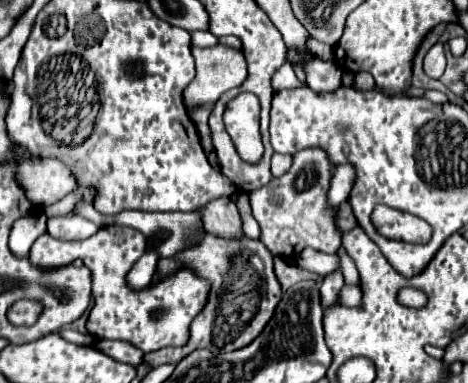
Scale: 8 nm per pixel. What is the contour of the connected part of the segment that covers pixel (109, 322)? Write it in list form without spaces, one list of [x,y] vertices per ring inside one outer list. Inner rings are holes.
[[[105,226],[91,237],[75,242],[54,239],[46,232],[32,245],[30,263],[40,269],[56,269],[80,259],[90,269],[94,307],[90,311],[86,329],[92,337],[128,341],[134,347],[142,349],[144,353],[162,347],[184,345],[188,341],[188,327],[192,319],[206,305],[208,281],[196,277],[186,269],[184,273],[170,275],[158,285],[134,293],[126,287],[126,273],[142,257],[144,249],[146,249],[144,235],[130,227]],[[154,309],[162,309],[164,313],[158,319],[152,319],[150,313]]]

